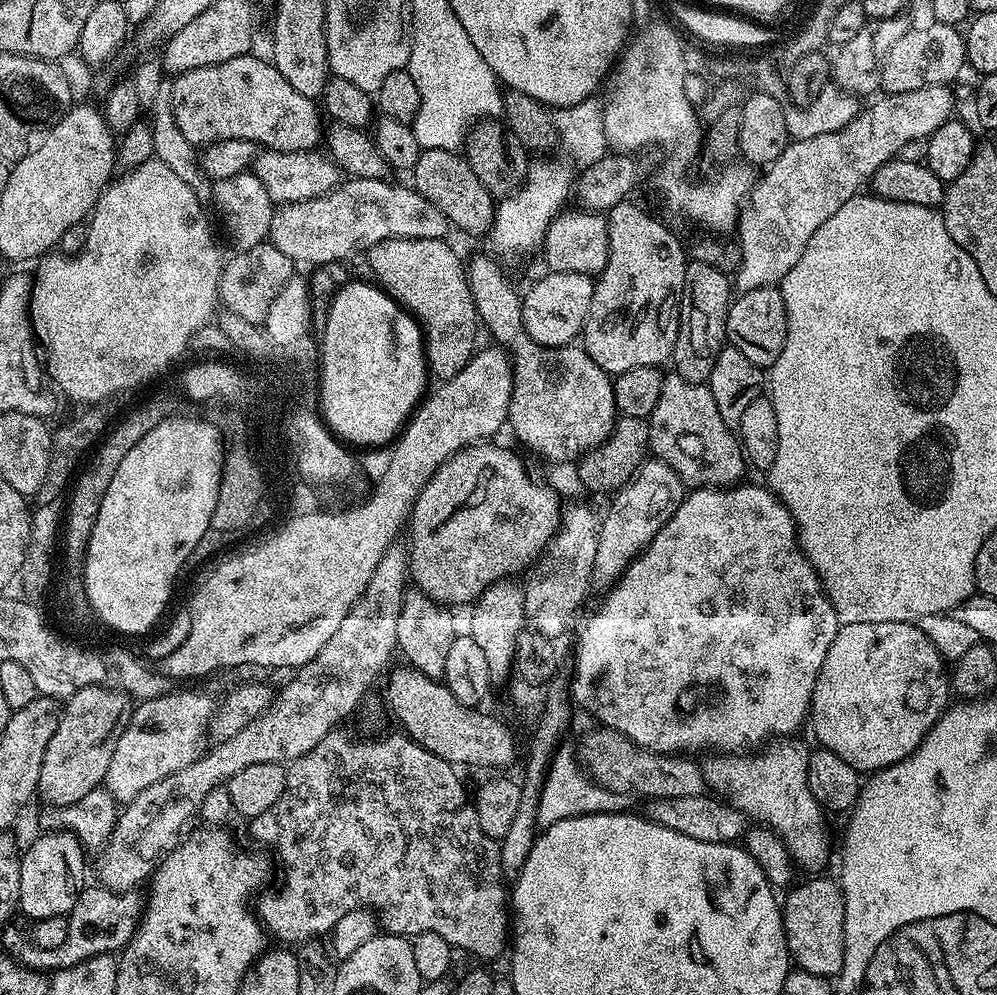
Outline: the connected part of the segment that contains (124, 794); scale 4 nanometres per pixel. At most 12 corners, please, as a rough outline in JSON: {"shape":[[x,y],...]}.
{"shape":[[141,700],[103,787],[126,805],[200,759],[214,700]]}

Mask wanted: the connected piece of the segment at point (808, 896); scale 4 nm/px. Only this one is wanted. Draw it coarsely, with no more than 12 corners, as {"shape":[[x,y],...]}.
{"shape":[[808,880],[782,900],[791,963],[839,977],[844,893]]}

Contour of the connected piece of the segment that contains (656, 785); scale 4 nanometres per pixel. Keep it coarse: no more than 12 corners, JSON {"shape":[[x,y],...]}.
{"shape":[[603,726],[579,755],[611,792],[694,798],[706,792],[695,759],[651,752]]}

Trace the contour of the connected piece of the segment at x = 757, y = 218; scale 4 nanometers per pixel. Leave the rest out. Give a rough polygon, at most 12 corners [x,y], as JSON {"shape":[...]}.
{"shape":[[947,84],[881,95],[792,140],[737,219],[737,293],[779,285],[906,143],[953,119]]}

